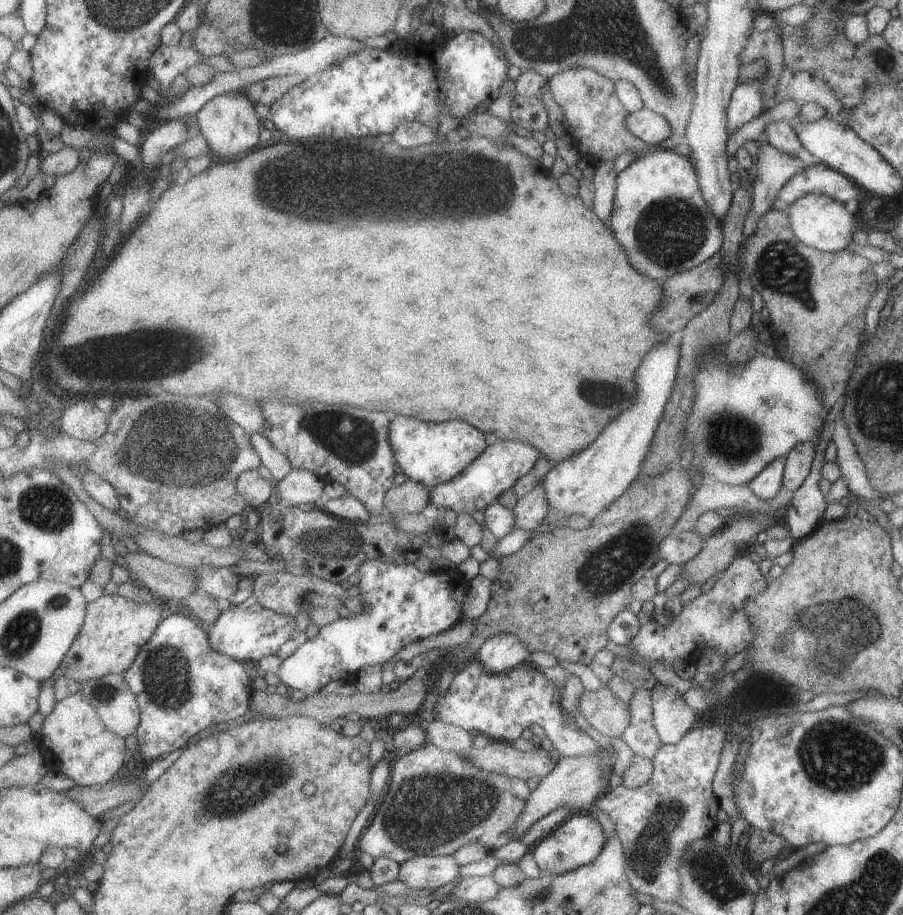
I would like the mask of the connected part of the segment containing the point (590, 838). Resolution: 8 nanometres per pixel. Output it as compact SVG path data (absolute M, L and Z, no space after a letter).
M578 814L568 819L568 822L565 822L552 836L543 840L533 850L536 864L543 873L563 875L594 862L602 854L605 844L604 830L598 818L590 814Z

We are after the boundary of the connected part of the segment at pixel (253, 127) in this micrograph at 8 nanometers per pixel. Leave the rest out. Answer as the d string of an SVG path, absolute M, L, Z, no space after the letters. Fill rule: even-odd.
M244 93L220 95L213 98L200 110L199 118L203 134L210 142L217 159L231 160L244 152L250 152L262 144L263 118L256 110L256 103Z

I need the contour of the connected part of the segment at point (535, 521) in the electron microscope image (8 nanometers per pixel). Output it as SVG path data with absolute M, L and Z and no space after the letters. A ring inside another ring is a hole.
M542 481L532 494L521 497L515 513L518 519L518 522L516 522L518 529L530 530L530 532L536 533L546 524L551 508L548 492L546 492Z

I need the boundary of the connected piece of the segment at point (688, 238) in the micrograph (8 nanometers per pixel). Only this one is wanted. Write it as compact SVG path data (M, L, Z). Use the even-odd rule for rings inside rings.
M660 149L638 156L628 168L617 174L617 185L612 208L611 230L626 250L630 264L644 276L663 283L671 276L686 272L710 256L721 252L724 244L722 223L702 198L698 174L690 157L682 156L672 149Z

